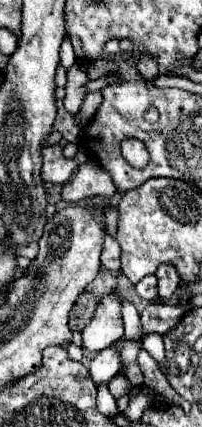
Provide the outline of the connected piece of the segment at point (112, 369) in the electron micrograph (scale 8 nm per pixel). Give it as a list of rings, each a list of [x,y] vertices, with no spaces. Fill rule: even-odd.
[[[107,347],[103,353],[97,353],[91,359],[89,373],[95,383],[107,383],[121,371],[121,361],[119,361],[119,347]]]

